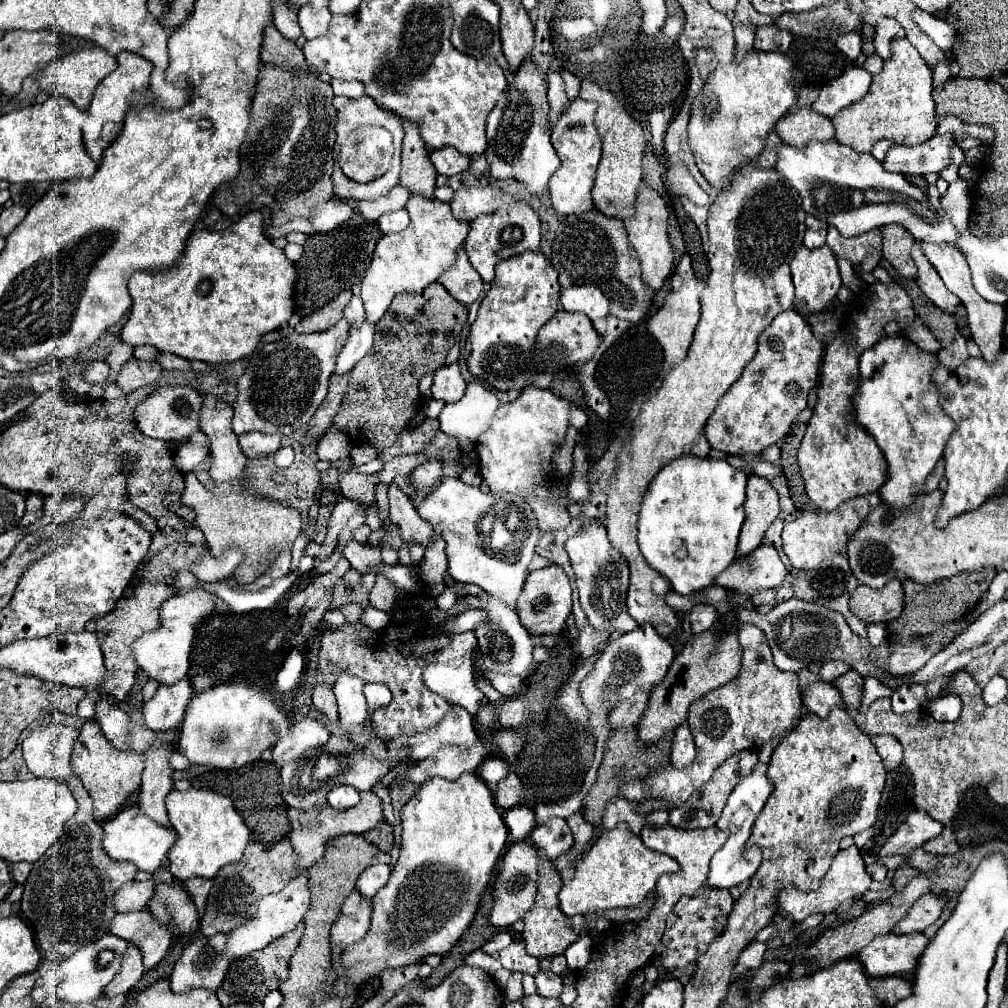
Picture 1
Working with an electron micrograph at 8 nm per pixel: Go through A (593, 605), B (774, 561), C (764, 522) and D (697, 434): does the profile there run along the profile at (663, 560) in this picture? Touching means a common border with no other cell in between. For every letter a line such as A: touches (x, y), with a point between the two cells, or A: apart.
A: apart
B: touches (722, 570)
C: touches (745, 515)
D: touches (639, 511)

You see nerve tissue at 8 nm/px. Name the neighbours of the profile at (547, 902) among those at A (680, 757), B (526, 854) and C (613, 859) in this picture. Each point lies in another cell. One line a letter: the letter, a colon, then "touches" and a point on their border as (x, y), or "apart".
A: apart
B: touches (534, 901)
C: touches (562, 910)

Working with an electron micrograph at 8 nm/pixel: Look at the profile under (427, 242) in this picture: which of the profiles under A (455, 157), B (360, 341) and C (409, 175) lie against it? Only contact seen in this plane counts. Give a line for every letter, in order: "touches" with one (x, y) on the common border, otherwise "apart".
A: apart
B: touches (365, 311)
C: touches (422, 195)

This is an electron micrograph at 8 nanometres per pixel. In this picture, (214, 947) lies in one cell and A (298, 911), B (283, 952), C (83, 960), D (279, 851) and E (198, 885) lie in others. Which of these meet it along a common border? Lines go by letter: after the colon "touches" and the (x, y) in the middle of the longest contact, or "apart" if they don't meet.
A: touches (226, 948)
B: touches (227, 971)
C: apart
D: touches (214, 934)
E: apart

